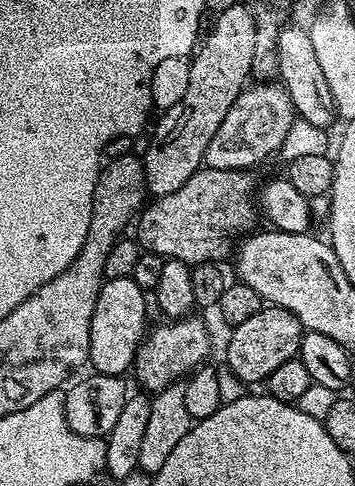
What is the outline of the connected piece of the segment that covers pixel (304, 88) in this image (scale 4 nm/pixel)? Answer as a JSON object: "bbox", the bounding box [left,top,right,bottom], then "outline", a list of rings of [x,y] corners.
{"bbox":[276,21,336,129],"outline":[[[293,21],[287,22],[278,34],[276,53],[278,54],[280,82],[292,101],[297,118],[301,122],[307,123],[311,129],[332,126],[334,119],[336,120],[332,89],[328,89],[324,69],[320,69],[320,60],[316,58],[316,48],[312,45],[309,30]]]}

